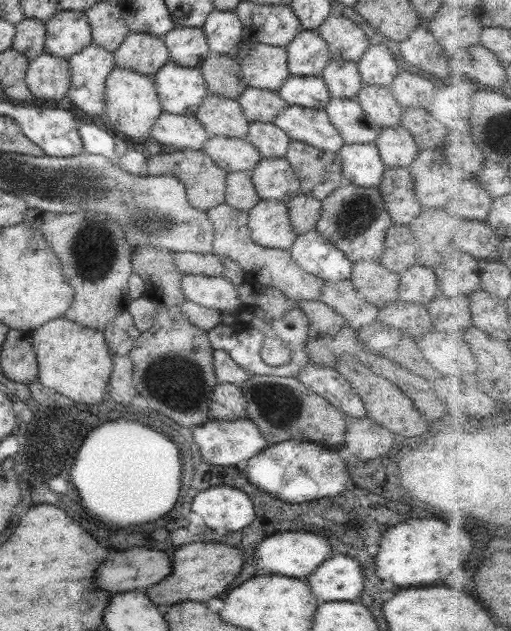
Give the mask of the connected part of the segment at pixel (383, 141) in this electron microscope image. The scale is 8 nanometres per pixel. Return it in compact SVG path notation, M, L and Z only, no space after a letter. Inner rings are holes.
M401 124L396 127L382 128L373 142L385 167L403 168L411 165L417 155L417 145L413 137L403 129Z

